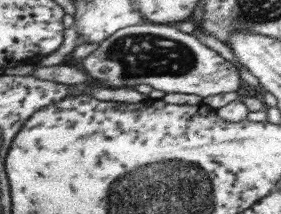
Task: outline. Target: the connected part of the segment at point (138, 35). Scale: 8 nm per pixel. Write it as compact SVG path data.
M142 23L118 29L104 41L93 45L93 48L88 52L88 57L83 59L82 65L83 70L88 73L88 78L94 79L96 83L100 83L99 85L104 87L132 88L139 83L144 83L144 85L163 91L165 94L182 93L198 95L200 98L236 91L242 81L235 64L226 61L218 53L204 46L192 34L183 33L171 24Z

